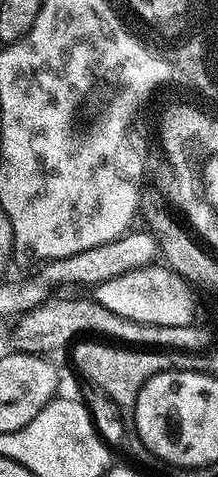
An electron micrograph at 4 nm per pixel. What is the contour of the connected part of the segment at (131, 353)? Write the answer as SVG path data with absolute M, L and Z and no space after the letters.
M106 340L75 341L70 352L74 370L82 381L80 398L90 410L94 427L107 446L123 446L126 450L136 446L132 431L138 390L145 382L152 380L152 376L160 372L178 370L178 362L174 362L174 358L182 358L187 353L185 350L135 348L125 344L111 344Z

